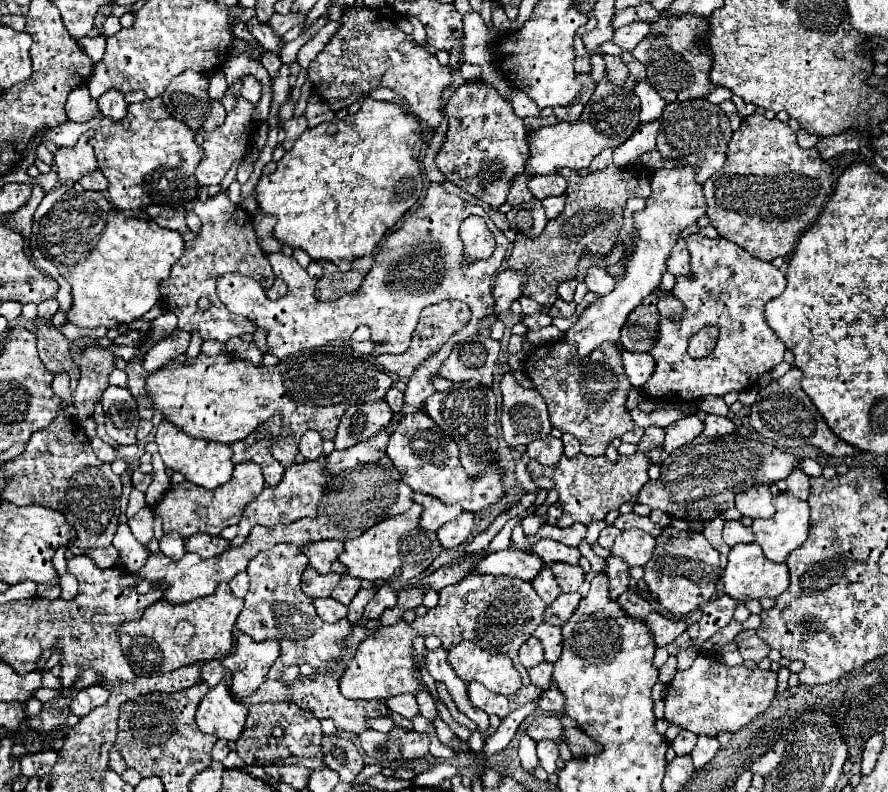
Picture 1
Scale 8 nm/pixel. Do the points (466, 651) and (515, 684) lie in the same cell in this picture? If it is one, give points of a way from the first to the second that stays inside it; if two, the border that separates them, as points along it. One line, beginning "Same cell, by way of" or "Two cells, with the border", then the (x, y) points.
Same cell, by way of (490, 667)

